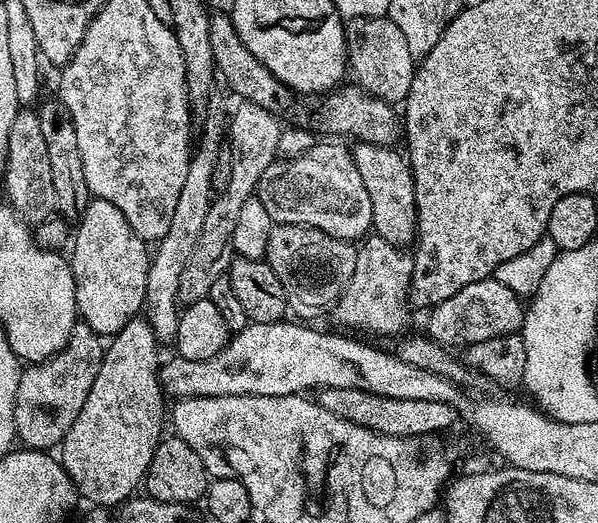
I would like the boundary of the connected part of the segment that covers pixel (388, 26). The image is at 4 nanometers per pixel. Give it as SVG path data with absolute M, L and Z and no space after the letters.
M389 17L351 18L345 27L347 66L354 74L356 85L366 94L390 104L404 103L411 88L415 69L415 55L407 48L403 32Z

